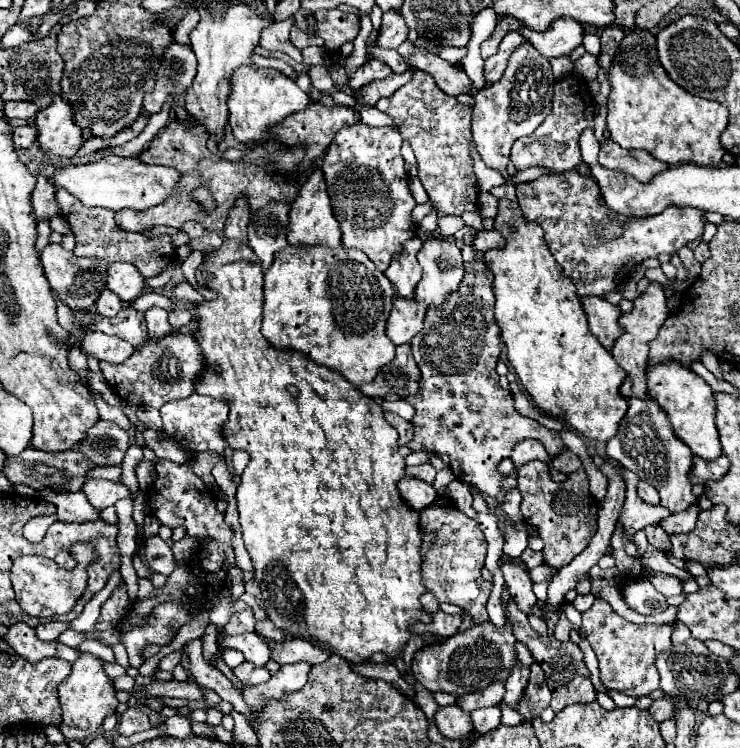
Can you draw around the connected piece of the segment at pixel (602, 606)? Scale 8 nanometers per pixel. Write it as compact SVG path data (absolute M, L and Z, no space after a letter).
M596 598L592 608L582 614L582 630L598 656L600 662L600 680L606 688L618 690L630 696L648 696L650 692L660 688L660 674L656 670L656 654L664 652L672 646L670 634L672 626L648 626L648 624L632 624L620 618L606 600Z

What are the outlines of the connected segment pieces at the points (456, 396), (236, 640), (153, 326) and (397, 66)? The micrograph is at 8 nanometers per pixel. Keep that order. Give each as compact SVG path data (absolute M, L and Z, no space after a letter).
M474 260L466 264L460 290L440 308L428 308L424 330L420 330L410 346L422 372L416 396L404 398L416 410L412 418L414 438L408 442L412 452L426 450L436 456L448 454L450 470L456 480L476 486L504 502L504 492L500 488L502 474L496 472L496 466L510 458L512 448L520 440L540 440L550 456L558 456L566 450L558 432L518 414L510 390L498 386L496 362L500 356L500 328L494 320L492 272L484 262Z
M226 632L220 636L220 648L234 648L244 654L244 658L256 666L266 666L270 660L270 648L258 638L256 632L248 634L238 634L238 636L228 636Z
M148 308L144 312L144 318L146 318L146 324L148 324L148 334L150 336L160 336L160 334L166 334L166 332L174 332L174 328L170 326L168 318L166 318L166 310L162 308Z
M372 44L370 54L372 54L376 60L388 64L388 66L392 68L392 72L396 72L396 74L402 74L402 72L406 72L406 70L414 70L414 68L410 68L410 66L404 62L404 58L402 58L396 50L388 50L388 48L380 48L380 46Z

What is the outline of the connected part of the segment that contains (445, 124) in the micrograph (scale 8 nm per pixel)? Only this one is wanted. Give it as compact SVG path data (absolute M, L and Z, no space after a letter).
M416 70L412 80L396 90L390 98L376 102L376 108L394 118L404 140L412 144L418 160L418 178L430 196L432 206L446 216L462 216L466 210L478 208L476 174L470 158L470 120L472 108L458 104L456 98L440 92L432 76Z

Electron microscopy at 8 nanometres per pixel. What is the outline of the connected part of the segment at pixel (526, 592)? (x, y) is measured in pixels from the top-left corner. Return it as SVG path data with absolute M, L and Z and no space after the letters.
M510 558L500 560L500 570L504 574L504 580L506 580L506 586L512 594L512 598L528 614L530 608L536 604L536 596L532 592L532 580L530 580L528 572L520 564L512 562Z

